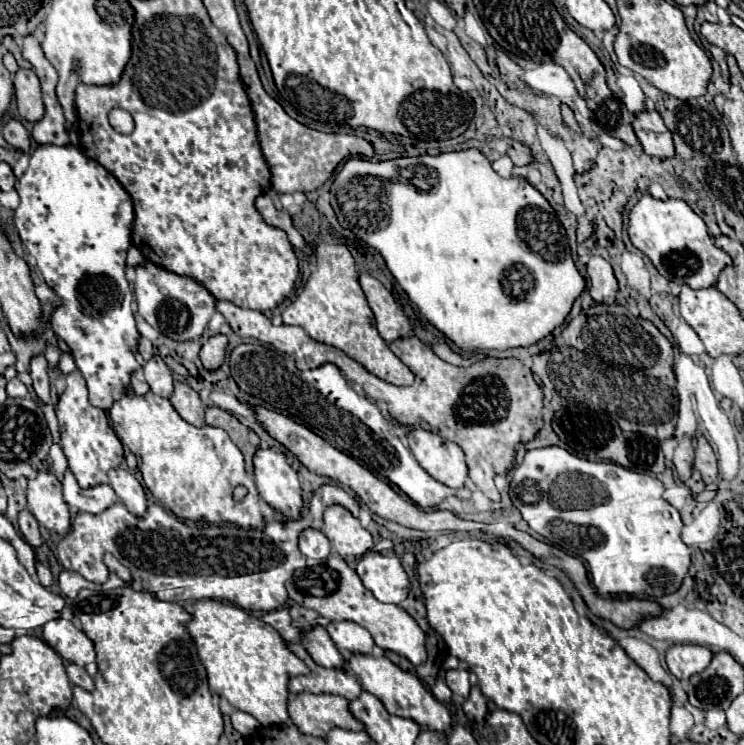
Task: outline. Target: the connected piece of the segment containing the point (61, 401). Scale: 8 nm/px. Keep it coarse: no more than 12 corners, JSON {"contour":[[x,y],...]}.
{"contour":[[66,374],[60,446],[82,488],[108,482],[124,460],[108,414]]}

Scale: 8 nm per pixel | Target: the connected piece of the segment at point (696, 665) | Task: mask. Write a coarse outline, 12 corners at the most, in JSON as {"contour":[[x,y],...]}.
{"contour":[[692,644],[666,650],[668,670],[678,680],[702,672],[712,650]]}

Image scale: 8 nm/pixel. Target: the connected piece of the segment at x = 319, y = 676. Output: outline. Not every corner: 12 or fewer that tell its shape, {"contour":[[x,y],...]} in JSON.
{"contour":[[292,642],[310,674],[290,680],[292,694],[338,694],[356,700],[362,688],[356,676],[340,668],[320,668]]}

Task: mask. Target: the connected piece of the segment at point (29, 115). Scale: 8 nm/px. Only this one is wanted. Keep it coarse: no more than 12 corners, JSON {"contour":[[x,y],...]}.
{"contour":[[34,70],[14,74],[16,104],[22,118],[44,116],[40,82]]}

